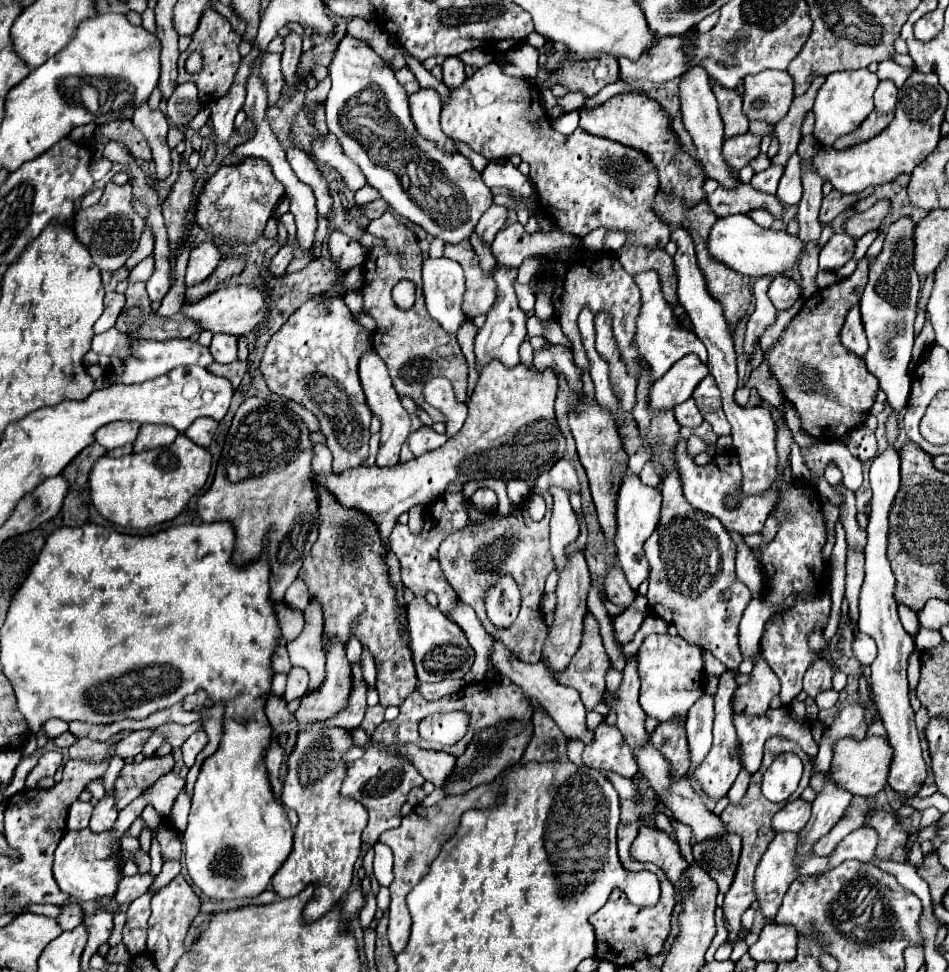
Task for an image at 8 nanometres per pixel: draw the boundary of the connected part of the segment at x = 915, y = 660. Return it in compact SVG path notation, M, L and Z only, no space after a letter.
M913 651L913 657L909 661L909 669L907 669L907 675L909 675L909 689L915 691L917 683L919 683L919 653Z

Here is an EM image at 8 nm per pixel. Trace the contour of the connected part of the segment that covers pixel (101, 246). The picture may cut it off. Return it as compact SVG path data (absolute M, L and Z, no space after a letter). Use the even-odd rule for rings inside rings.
M113 181L105 185L101 201L89 209L79 209L75 213L75 233L91 251L93 263L103 271L117 271L125 265L131 253L137 249L145 221L131 207L131 189L129 183L115 185Z

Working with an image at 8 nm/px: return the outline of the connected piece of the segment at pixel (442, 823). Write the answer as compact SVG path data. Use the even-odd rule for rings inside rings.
M467 793L457 795L457 797L445 797L439 803L435 803L433 807L417 805L417 807L413 807L413 811L407 817L403 817L403 821L397 829L389 829L389 831L381 833L381 837L379 837L379 841L389 845L395 855L395 881L389 885L391 909L389 909L389 929L387 929L387 939L389 939L391 951L395 955L399 955L407 947L409 933L411 933L411 915L409 915L407 903L405 903L405 897L427 875L429 865L439 855L441 845L457 831L459 817L463 815L465 809L469 809Z

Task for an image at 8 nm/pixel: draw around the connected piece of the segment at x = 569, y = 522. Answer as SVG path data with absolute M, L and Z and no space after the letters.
M551 485L549 493L553 495L553 511L549 524L550 549L555 557L555 570L559 573L567 563L565 547L569 542L577 539L579 525L577 525L575 511L569 503L569 493L557 485Z

